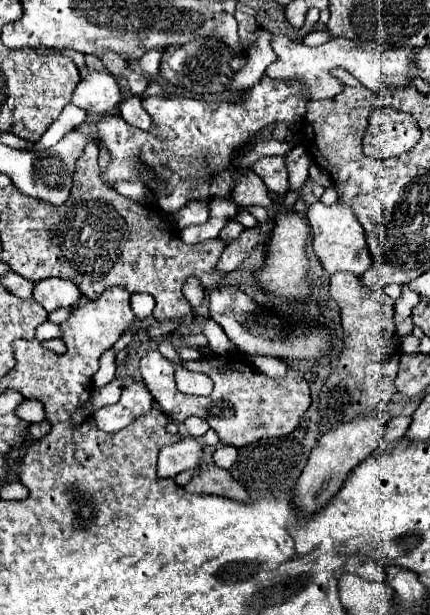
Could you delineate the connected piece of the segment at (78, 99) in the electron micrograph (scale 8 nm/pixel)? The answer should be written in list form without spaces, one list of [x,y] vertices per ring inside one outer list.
[[[63,51],[63,53],[73,57],[73,61],[77,63],[77,69],[81,73],[85,73],[81,83],[73,91],[71,103],[89,111],[89,113],[95,113],[95,115],[115,113],[117,105],[121,101],[121,93],[119,93],[119,85],[113,79],[113,75],[91,69],[85,63],[83,53],[77,53],[77,51]]]

